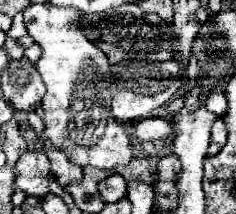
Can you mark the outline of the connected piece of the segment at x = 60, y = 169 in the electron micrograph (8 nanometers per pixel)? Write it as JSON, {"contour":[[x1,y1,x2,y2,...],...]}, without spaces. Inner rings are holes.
{"contour":[[50,146,46,148,46,156,52,164,52,174,56,176,56,182,60,186,70,186,70,184,78,184,82,180,82,168,72,164,64,152,56,152]]}

